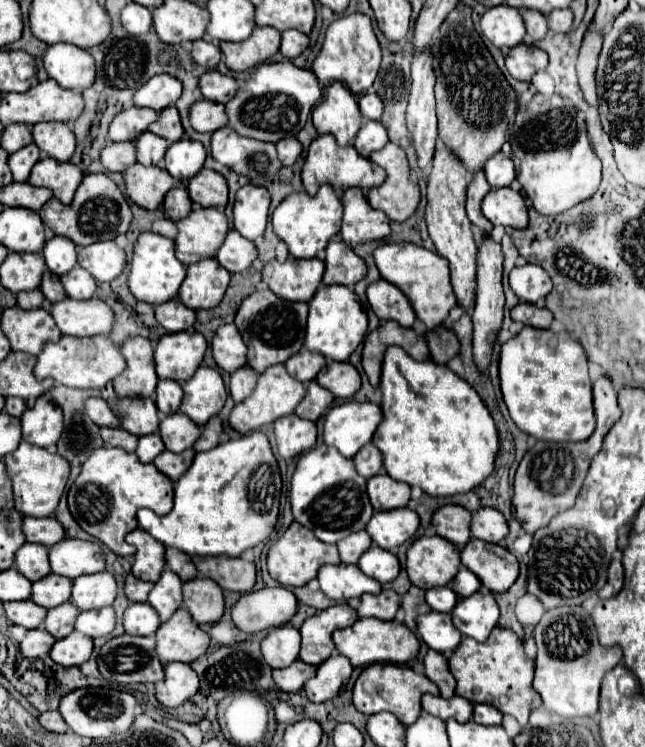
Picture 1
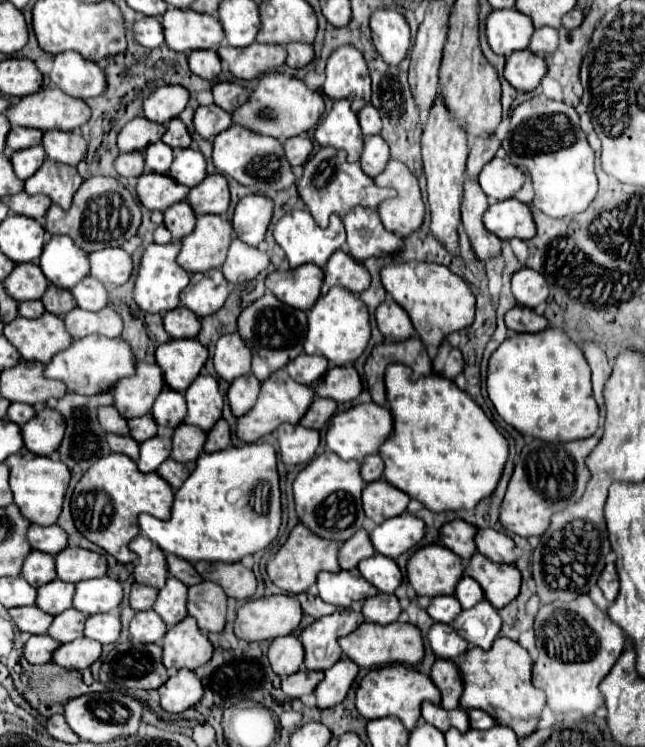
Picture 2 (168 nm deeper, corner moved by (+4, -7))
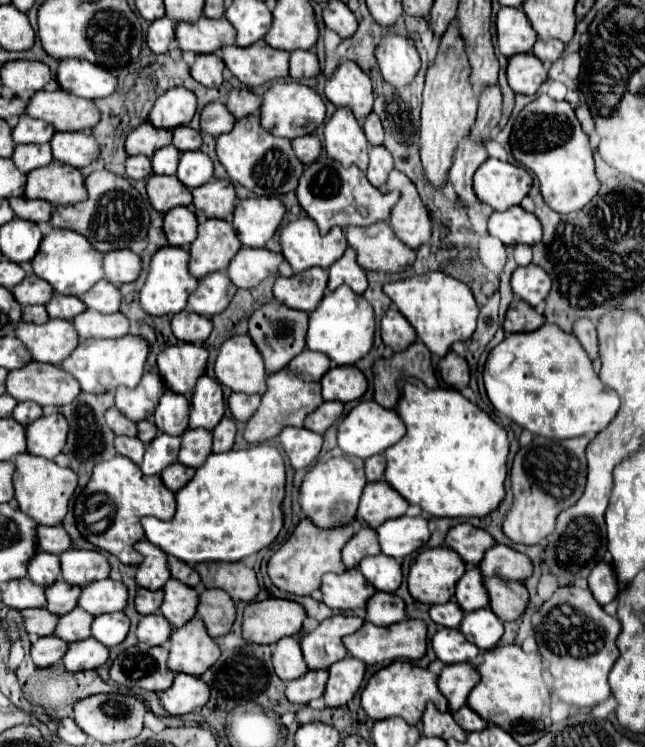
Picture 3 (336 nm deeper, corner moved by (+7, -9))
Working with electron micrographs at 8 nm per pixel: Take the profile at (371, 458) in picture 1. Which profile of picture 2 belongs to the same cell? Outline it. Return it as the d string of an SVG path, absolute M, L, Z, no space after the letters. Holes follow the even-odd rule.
M369 455L363 459L363 465L361 465L361 475L365 479L365 483L371 483L371 481L377 481L383 473L383 459L379 455Z

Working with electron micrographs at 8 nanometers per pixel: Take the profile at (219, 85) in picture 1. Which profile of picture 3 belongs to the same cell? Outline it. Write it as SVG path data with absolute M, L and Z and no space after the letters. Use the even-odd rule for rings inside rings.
M248 87L232 89L226 95L226 107L238 119L238 117L246 117L246 115L252 115L252 113L258 113L260 99L254 97L254 93Z

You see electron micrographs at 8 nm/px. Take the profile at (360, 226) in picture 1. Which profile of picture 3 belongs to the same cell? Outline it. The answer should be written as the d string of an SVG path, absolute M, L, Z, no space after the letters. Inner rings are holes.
M378 221L368 227L350 225L344 229L344 235L348 245L356 249L358 263L364 271L394 273L412 265L416 259L416 251L404 245L386 221Z

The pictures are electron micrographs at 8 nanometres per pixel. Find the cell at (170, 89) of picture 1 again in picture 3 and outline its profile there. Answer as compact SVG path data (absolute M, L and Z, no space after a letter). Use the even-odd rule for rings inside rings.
M172 87L160 95L152 107L150 123L162 129L174 129L178 125L188 125L196 113L196 97L184 87Z

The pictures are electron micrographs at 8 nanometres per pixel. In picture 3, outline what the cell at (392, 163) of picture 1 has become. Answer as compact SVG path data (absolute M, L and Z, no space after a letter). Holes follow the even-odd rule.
M396 169L390 171L388 181L380 187L380 191L392 191L392 189L400 191L400 199L394 205L388 223L406 245L416 249L418 245L422 245L430 239L432 225L430 225L428 211L424 209L424 203L418 195L414 183Z

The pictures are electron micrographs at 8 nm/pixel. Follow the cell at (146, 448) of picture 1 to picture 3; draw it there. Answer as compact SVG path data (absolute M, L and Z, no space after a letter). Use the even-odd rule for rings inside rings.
M160 433L146 445L146 455L140 465L144 475L158 475L162 469L166 469L172 461L178 457L180 437L172 437L166 433Z

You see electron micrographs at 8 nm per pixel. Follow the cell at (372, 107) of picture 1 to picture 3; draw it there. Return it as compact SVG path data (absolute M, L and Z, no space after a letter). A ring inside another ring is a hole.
M368 113L368 119L364 121L364 133L372 145L382 145L384 129L382 129L382 123L376 117L376 113Z

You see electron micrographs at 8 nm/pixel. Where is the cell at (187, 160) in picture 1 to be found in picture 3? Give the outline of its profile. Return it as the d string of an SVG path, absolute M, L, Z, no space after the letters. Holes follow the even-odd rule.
M188 151L188 153L182 153L182 157L180 157L176 177L188 189L194 189L194 187L200 187L200 185L208 183L212 179L212 171L214 171L212 161L210 161L210 157L206 153Z

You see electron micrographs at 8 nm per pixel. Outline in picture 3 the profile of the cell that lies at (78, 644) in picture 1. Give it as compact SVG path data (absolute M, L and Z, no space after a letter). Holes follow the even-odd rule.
M88 637L68 645L68 651L62 657L62 665L68 671L86 671L100 667L106 659L108 659L108 647L104 647L94 637Z

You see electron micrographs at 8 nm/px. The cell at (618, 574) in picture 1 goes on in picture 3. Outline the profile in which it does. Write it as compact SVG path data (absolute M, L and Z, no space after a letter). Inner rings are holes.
M600 561L590 577L588 577L588 585L590 585L590 591L594 595L594 599L600 603L600 605L606 605L610 601L614 601L618 597L618 581L616 581L616 573L612 569L610 563L606 561Z

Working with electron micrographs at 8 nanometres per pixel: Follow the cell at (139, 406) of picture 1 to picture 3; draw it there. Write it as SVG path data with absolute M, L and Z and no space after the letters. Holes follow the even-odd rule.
M140 421L138 423L138 439L144 445L148 445L156 437L156 433L158 433L158 429L156 429L156 425L152 421Z

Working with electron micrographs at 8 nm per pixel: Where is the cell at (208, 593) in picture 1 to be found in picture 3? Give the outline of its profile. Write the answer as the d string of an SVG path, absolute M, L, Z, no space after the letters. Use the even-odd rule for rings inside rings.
M202 589L196 615L200 615L200 619L204 621L210 637L220 637L230 631L236 619L236 607L228 593L224 593L222 589Z

